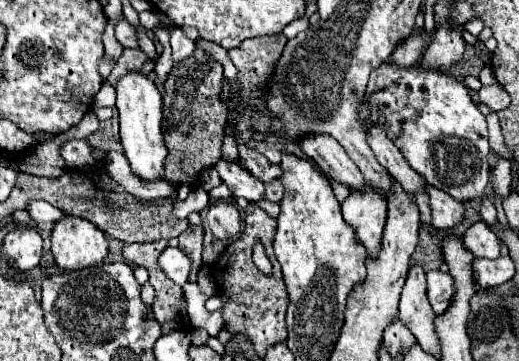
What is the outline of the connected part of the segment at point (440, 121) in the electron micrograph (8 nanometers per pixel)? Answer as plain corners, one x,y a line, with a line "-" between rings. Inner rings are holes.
383,64
379,68
375,68
371,72
371,78
369,78
369,88
375,88
375,104
379,104
379,108
383,108
383,114
387,116
387,134
395,140
395,146
403,152
405,160
409,162
411,168
415,168
415,172
419,172
427,184
433,184
435,188
439,190
445,190
447,194
451,194
455,200
459,202
467,202
467,200
483,200
485,198
485,192
487,192
487,186
489,186
489,138
487,138
487,122
485,122
485,116
481,114
479,106
471,100
471,94
467,90
467,86
463,86
459,80
455,80
453,76
447,76
447,74
441,74
441,72
427,72
419,66
415,68
383,68

